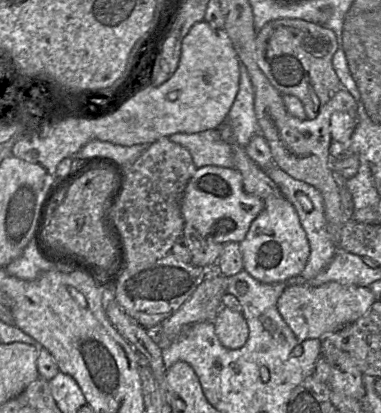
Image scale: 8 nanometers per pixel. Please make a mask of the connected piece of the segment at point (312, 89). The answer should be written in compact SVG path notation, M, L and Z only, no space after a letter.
M277 19L272 20L265 24L261 30L259 30L256 34L255 38L255 44L256 44L256 63L259 67L259 69L262 71L262 73L266 76L270 84L281 94L281 95L293 95L299 98L304 106L306 115L308 119L314 119L321 108L342 88L345 88L343 84L341 83L339 77L337 76L333 64L332 59L334 54L337 51L338 43L337 43L337 37L334 31L332 31L330 28L324 26L315 24L312 22L308 22L301 19Z

